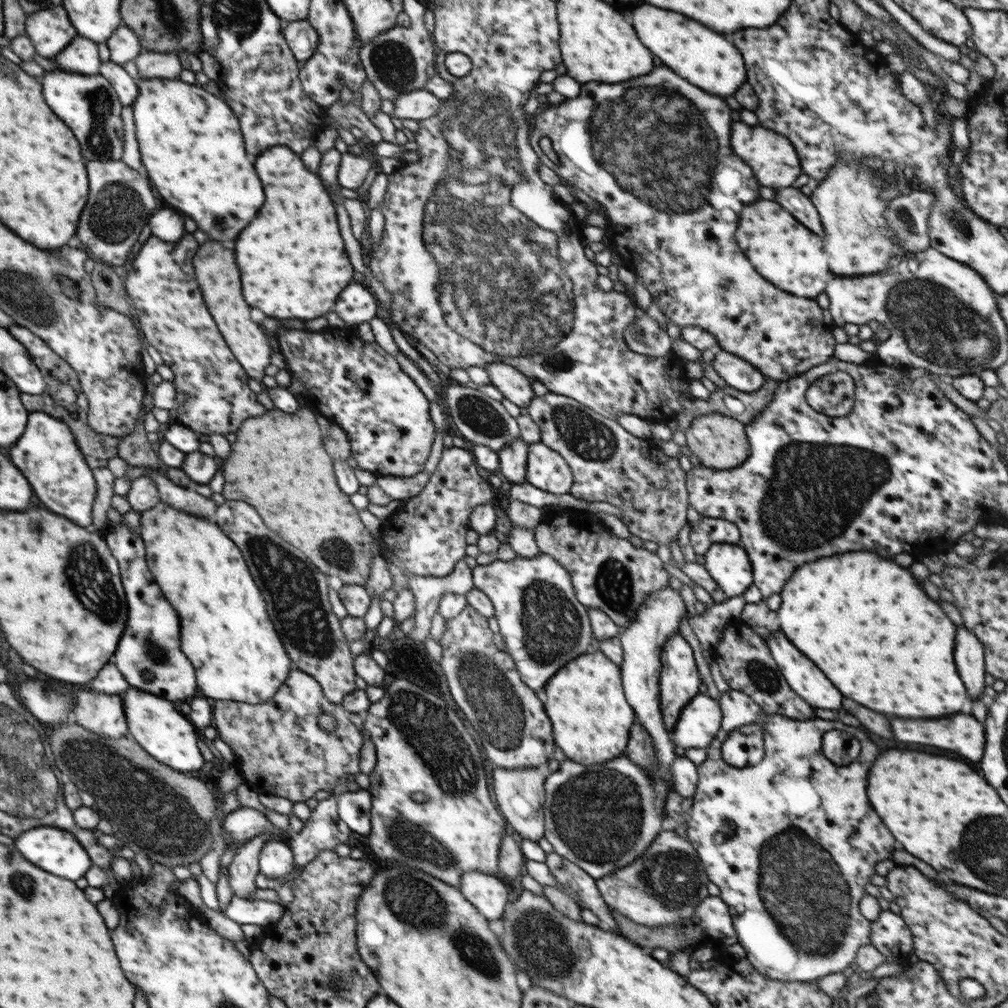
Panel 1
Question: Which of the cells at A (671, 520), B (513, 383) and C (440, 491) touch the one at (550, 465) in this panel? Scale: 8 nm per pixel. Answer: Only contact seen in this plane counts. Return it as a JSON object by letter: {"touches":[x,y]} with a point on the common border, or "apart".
{"A":{"touches":[563,460]},"B":"apart","C":"apart"}

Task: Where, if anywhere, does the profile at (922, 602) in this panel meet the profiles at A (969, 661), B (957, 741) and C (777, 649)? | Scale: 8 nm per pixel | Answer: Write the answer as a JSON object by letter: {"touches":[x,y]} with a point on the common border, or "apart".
{"A":{"touches":[956,666]},"B":{"touches":[926,718]},"C":{"touches":[812,662]}}

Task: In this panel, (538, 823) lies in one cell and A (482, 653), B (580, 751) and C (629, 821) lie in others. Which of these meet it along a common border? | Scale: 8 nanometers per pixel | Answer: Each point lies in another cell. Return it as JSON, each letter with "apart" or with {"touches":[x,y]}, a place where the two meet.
{"A":{"touches":[521,767]},"B":"apart","C":{"touches":[544,804]}}

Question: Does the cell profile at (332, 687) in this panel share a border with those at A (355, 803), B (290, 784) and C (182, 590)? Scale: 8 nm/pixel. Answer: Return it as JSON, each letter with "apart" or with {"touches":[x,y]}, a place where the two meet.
{"A":"apart","B":{"touches":[317,681]},"C":{"touches":[258,588]}}

